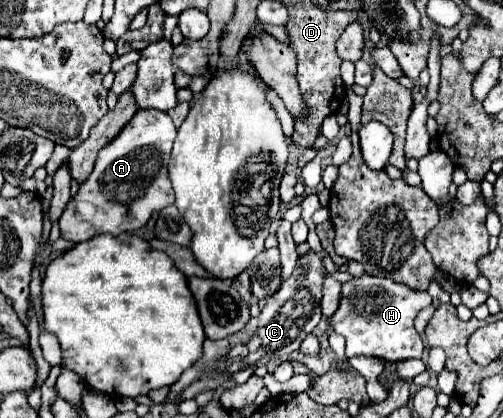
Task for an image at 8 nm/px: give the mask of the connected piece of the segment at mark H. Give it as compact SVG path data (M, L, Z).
M365 275L361 279L353 279L343 285L343 299L339 303L339 309L329 321L331 321L331 327L347 339L347 347L345 347L347 359L355 355L373 355L385 361L405 361L405 359L423 355L423 341L421 341L421 335L413 327L413 319L427 305L431 305L431 297L427 293L407 289L407 285L399 285L391 279Z

